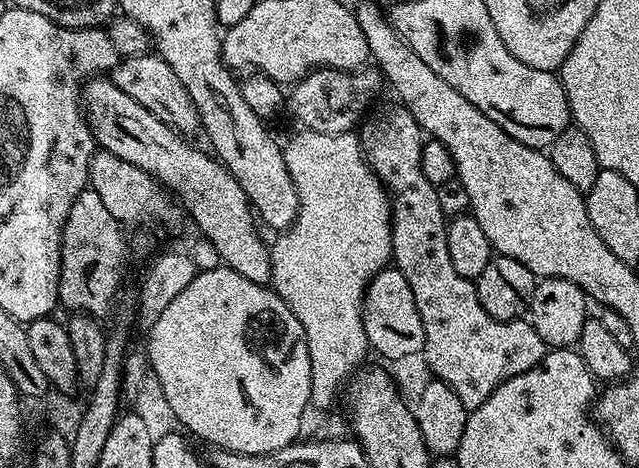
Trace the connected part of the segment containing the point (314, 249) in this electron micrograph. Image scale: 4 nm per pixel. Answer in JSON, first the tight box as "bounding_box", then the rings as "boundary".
{"bounding_box":[270,128,392,412],"boundary":[[[304,128],[298,132],[291,143],[283,146],[283,159],[299,193],[299,217],[289,230],[276,237],[279,239],[275,243],[270,243],[270,285],[301,324],[311,359],[310,405],[323,412],[335,406],[339,385],[341,390],[356,373],[359,354],[369,350],[363,327],[363,297],[373,276],[392,261],[391,200],[387,187],[371,173],[371,167],[363,159],[363,150],[354,133],[326,135]]]}

